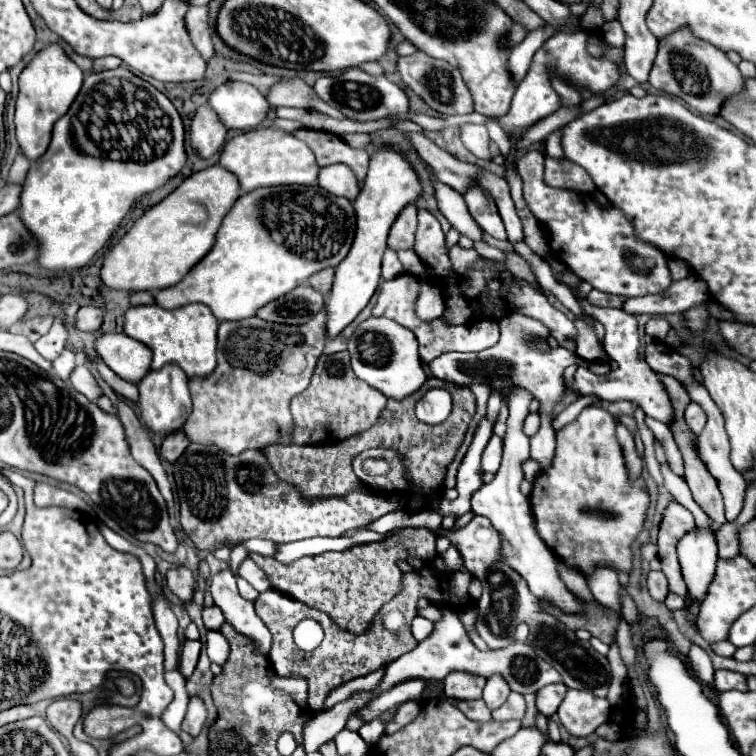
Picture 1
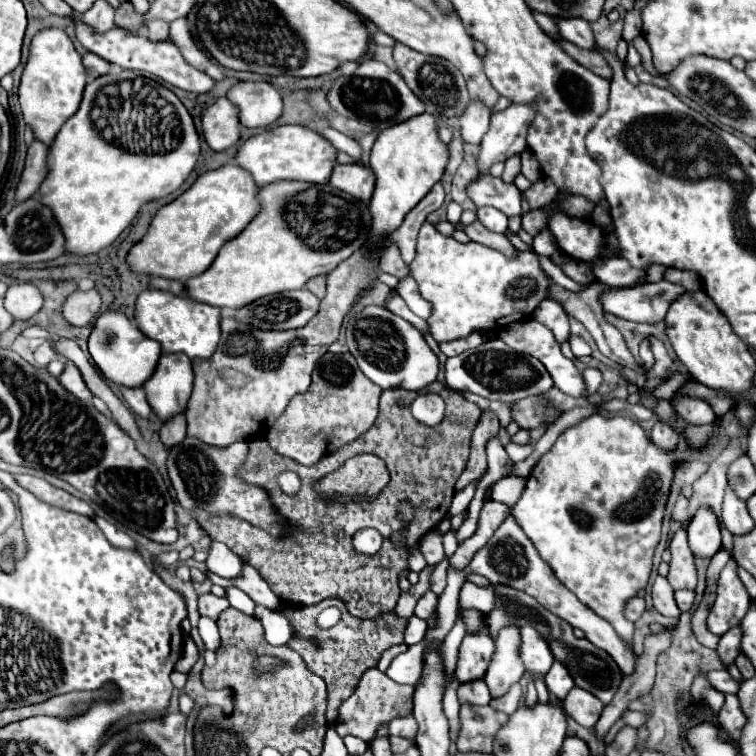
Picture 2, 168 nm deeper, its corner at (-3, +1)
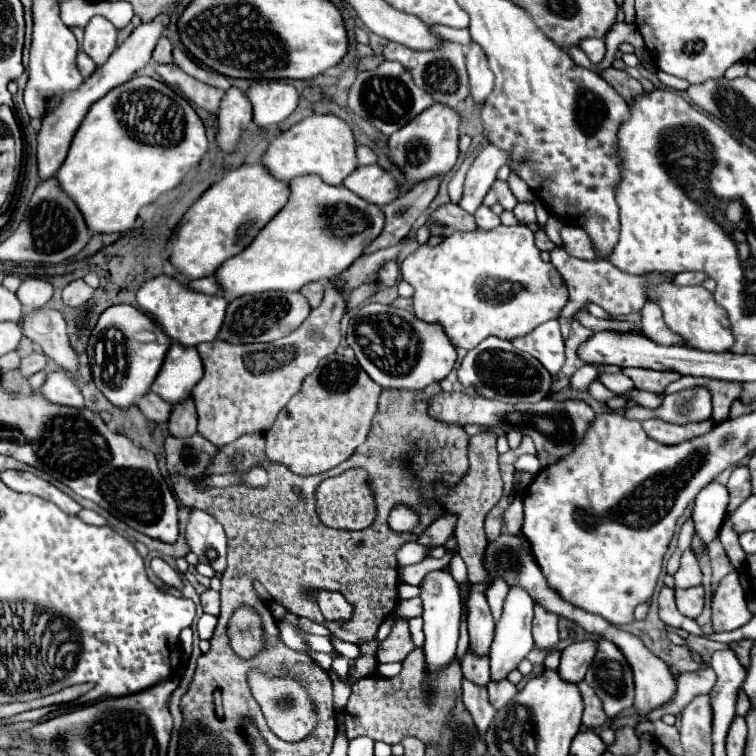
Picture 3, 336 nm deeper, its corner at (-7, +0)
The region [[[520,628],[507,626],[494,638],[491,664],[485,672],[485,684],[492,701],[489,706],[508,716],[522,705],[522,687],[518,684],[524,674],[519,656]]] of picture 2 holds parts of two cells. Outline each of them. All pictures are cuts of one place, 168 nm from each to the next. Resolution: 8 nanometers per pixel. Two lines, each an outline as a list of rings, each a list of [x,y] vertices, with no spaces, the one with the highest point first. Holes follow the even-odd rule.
[[[514,626],[501,629],[494,638],[495,649],[484,678],[492,699],[501,697],[523,677],[524,664],[519,656],[519,644],[520,628]]]
[[[514,684],[509,690],[506,690],[501,697],[492,699],[489,706],[491,706],[492,709],[496,709],[496,711],[511,716],[523,703],[522,691],[522,687],[519,684]]]

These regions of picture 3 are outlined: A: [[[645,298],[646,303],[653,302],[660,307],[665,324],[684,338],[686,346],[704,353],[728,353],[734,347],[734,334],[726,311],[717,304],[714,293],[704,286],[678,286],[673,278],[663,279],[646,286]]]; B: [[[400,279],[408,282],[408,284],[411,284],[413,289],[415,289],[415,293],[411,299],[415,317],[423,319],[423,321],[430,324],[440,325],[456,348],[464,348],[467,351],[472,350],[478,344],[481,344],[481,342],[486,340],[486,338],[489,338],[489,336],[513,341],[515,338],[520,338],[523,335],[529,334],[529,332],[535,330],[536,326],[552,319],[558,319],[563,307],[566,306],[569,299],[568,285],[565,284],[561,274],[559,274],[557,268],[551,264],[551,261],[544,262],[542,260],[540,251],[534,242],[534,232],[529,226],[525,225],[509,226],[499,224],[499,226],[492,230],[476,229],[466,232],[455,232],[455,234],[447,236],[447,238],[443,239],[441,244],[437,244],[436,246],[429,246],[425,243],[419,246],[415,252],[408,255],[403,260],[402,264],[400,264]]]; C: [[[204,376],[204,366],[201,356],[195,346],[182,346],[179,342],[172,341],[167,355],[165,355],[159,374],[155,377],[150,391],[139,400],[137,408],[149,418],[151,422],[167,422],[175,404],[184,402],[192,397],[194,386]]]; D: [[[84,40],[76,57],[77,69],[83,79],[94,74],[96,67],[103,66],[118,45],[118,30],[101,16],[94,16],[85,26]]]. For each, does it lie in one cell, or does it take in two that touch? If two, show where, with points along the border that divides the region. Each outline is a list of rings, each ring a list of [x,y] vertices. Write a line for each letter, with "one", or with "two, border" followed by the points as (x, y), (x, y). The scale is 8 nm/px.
A: one
B: one
C: two, border (149, 391), (153, 391), (173, 405)
D: two, border (80, 48), (88, 57), (96, 66)

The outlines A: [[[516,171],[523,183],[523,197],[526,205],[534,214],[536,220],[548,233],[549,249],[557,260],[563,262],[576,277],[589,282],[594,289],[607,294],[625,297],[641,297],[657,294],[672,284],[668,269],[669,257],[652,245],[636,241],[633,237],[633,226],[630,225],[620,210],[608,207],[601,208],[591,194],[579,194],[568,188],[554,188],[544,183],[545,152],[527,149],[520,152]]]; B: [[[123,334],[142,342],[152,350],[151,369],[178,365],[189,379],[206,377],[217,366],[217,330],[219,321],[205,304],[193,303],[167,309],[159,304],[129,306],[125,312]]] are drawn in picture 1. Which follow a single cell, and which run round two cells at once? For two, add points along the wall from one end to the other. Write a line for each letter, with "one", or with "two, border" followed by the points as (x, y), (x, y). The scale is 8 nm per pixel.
A: one
B: one

